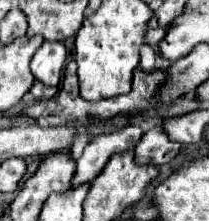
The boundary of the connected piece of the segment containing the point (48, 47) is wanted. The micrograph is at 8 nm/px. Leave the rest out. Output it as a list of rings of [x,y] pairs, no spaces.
[[[45,41],[31,59],[31,73],[45,85],[59,85],[65,63],[65,47],[59,41]]]

